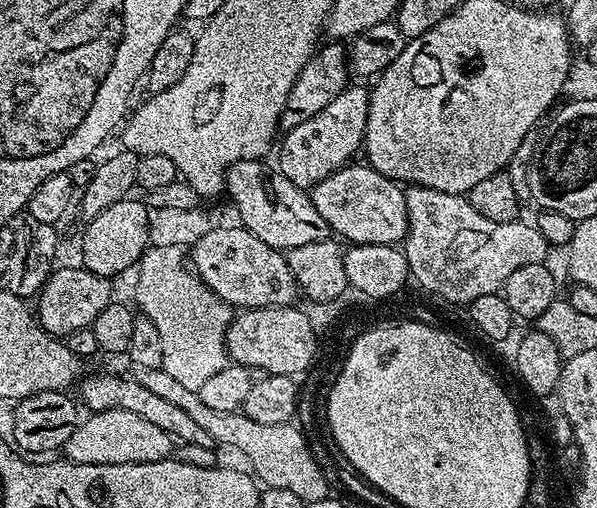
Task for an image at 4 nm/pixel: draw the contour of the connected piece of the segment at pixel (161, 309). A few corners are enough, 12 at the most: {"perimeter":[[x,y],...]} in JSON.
{"perimeter":[[152,246],[135,305],[196,391],[229,365],[233,307],[181,247]]}

